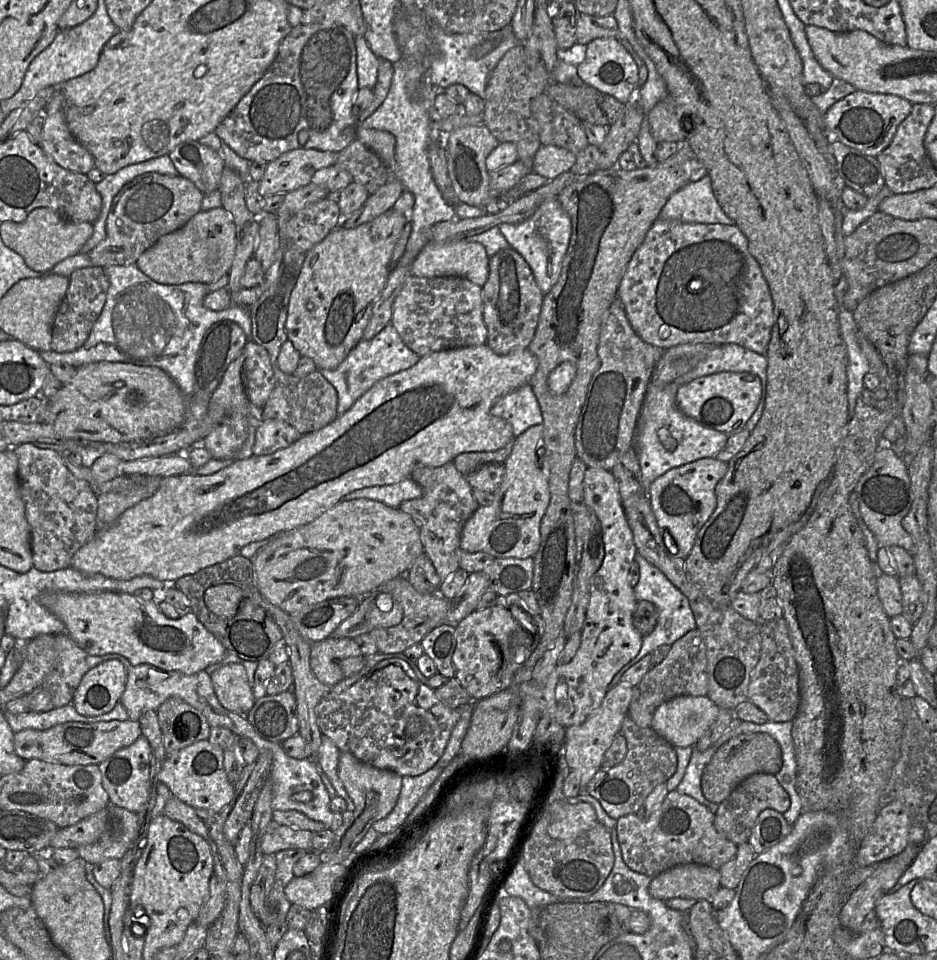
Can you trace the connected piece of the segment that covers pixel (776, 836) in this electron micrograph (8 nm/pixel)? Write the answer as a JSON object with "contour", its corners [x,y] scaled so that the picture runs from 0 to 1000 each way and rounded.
{"contour":[[[823,843],[811,847],[798,874],[807,891],[836,876],[845,866],[845,858],[837,850]]]}

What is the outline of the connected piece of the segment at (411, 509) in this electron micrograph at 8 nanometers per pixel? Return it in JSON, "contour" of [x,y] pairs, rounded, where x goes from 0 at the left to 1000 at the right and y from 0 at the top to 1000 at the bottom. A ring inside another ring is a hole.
{"contour":[[[483,481],[469,486],[445,486],[438,497],[449,506],[451,515],[447,519],[429,523],[426,529],[436,535],[447,550],[453,576],[461,584],[473,606],[491,592],[489,570],[493,551],[512,526],[506,519],[498,497],[487,489]]]}

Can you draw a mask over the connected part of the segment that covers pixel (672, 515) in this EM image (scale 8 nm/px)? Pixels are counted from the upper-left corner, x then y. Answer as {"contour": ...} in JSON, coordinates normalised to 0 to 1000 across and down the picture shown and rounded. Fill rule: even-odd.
{"contour":[[[764,476],[748,477],[713,490],[693,506],[691,517],[715,578],[731,583],[737,575],[746,552],[764,528],[763,508],[776,488],[776,482]]]}

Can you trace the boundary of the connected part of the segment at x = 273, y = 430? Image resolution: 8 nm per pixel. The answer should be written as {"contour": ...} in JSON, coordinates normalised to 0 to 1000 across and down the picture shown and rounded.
{"contour":[[[299,436],[280,438],[273,446],[271,474],[287,474],[317,459],[322,452]]]}

